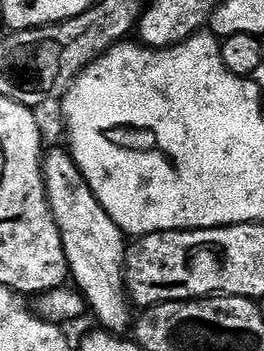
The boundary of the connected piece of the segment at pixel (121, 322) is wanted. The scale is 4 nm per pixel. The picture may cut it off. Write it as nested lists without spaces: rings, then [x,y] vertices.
[[[63,146],[52,147],[43,152],[42,170],[44,172],[44,192],[48,195],[48,208],[52,210],[54,221],[58,225],[58,233],[62,241],[64,256],[68,262],[68,273],[71,282],[77,291],[84,296],[87,310],[97,319],[103,330],[113,333],[124,333],[130,327],[130,315],[128,319],[128,307],[130,300],[124,290],[124,252],[126,250],[126,236],[118,225],[102,209],[102,205],[94,197],[90,185],[82,177],[82,173],[76,168],[71,154]]]

